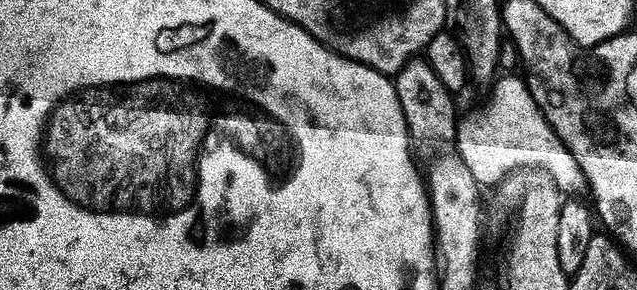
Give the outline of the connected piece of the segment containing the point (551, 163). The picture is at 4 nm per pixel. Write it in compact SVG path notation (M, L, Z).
M521 77L501 78L493 83L494 95L491 96L490 103L475 118L463 117L459 121L457 157L462 158L464 164L468 164L468 172L472 172L472 176L482 188L498 187L516 170L543 170L551 174L552 180L556 182L563 195L585 195L584 192L587 193L588 190L585 172L580 168L580 164L576 164L576 156L572 156L572 152L560 140L560 136L556 136L554 129L547 124L546 118L539 111L538 101L530 94L529 86Z

